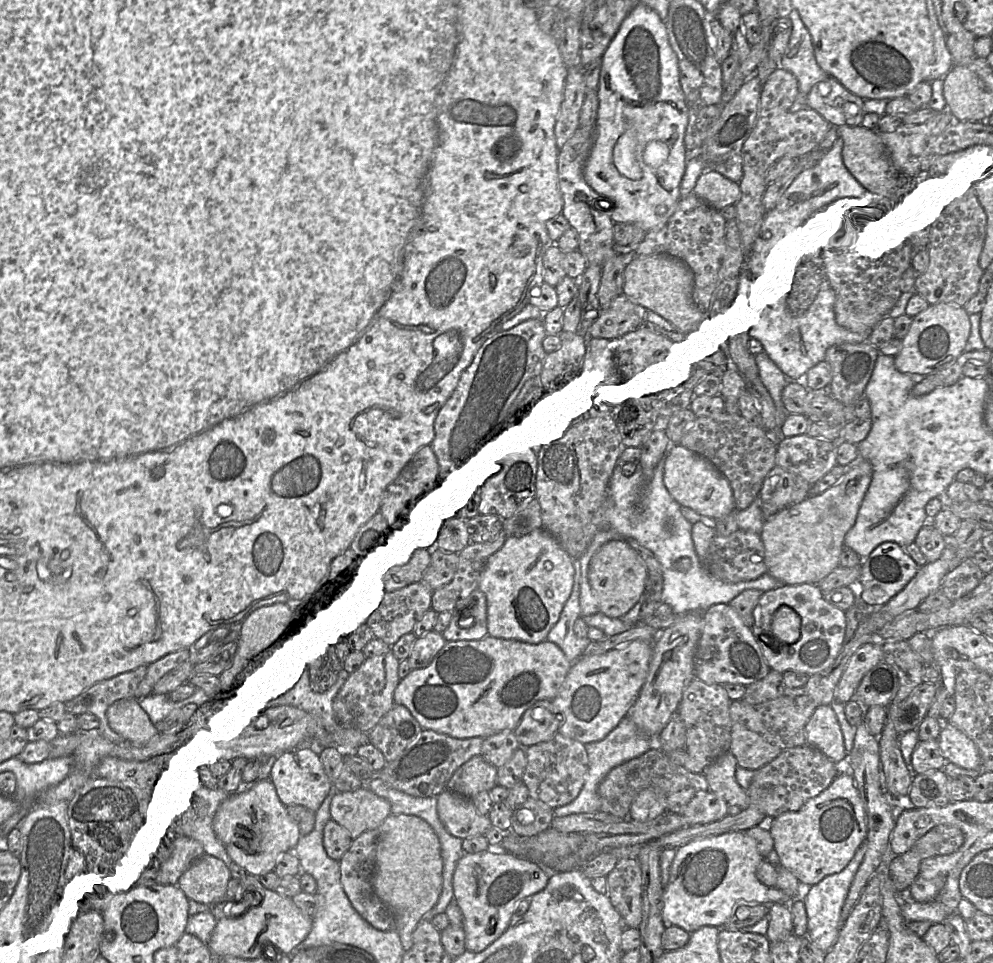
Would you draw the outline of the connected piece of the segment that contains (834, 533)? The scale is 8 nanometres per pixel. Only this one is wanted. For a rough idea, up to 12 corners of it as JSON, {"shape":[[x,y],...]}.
{"shape":[[872,475],[766,517],[766,573],[818,585],[839,567]]}

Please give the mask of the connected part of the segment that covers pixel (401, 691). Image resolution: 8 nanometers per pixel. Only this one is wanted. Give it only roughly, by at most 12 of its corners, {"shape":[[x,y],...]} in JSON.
{"shape":[[548,640],[442,642],[391,689],[423,729],[514,731],[572,664]]}

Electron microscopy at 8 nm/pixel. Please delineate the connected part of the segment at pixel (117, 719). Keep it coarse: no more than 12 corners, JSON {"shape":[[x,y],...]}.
{"shape":[[137,699],[107,710],[112,729],[144,747],[161,733]]}

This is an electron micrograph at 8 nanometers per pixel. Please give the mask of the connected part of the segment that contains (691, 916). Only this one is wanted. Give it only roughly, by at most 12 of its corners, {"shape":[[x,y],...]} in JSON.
{"shape":[[745,832],[677,849],[666,925],[721,929],[741,905],[789,904],[756,876]]}

